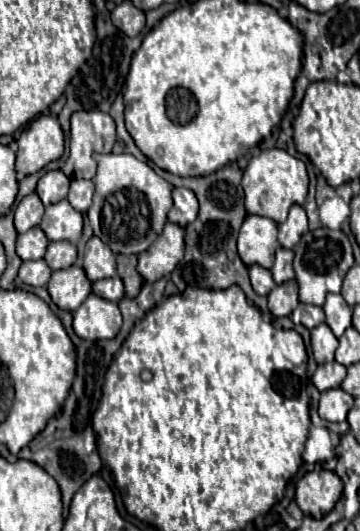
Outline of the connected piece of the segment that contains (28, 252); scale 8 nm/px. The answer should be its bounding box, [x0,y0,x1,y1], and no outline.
[16,227,48,261]

